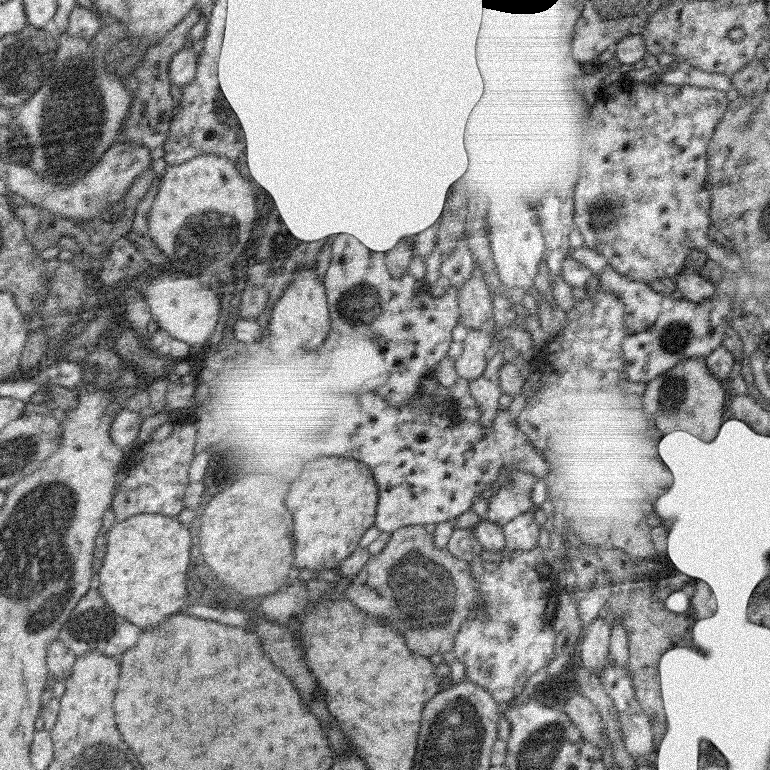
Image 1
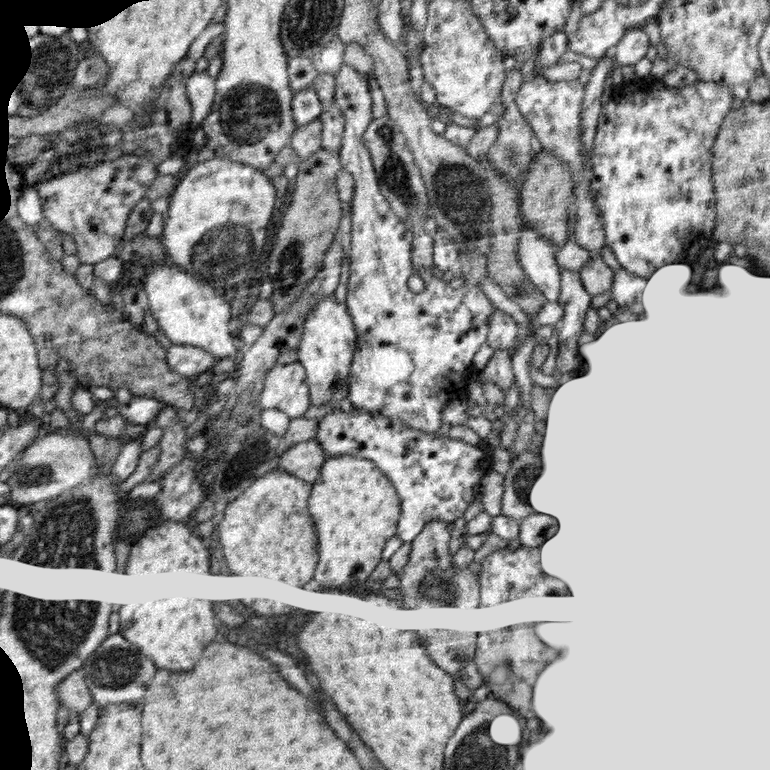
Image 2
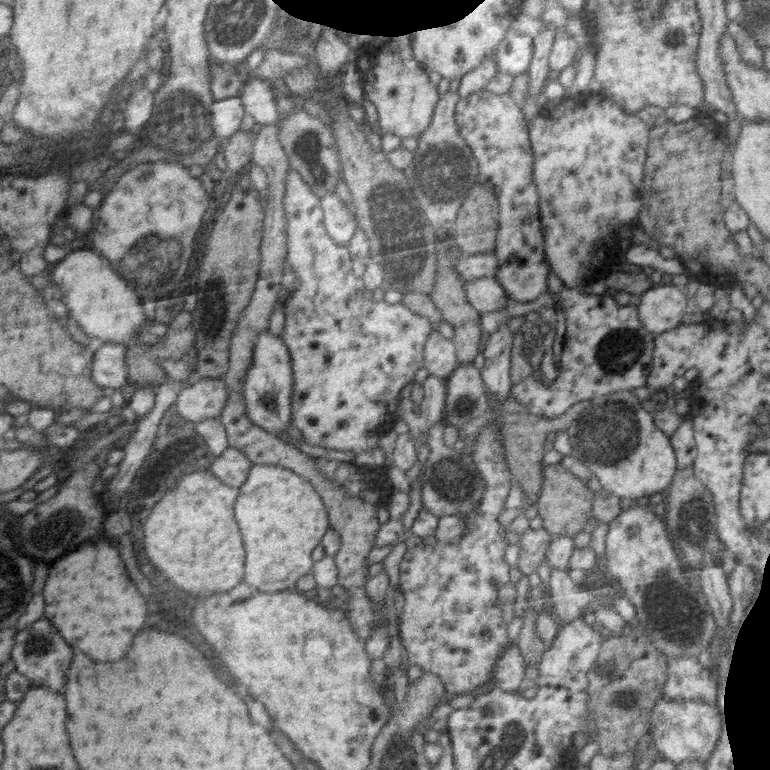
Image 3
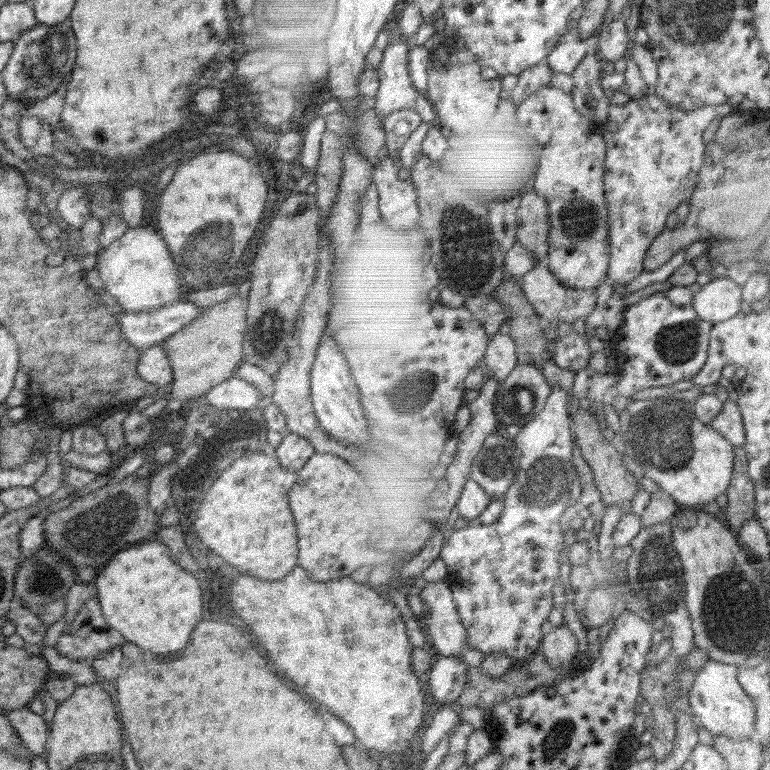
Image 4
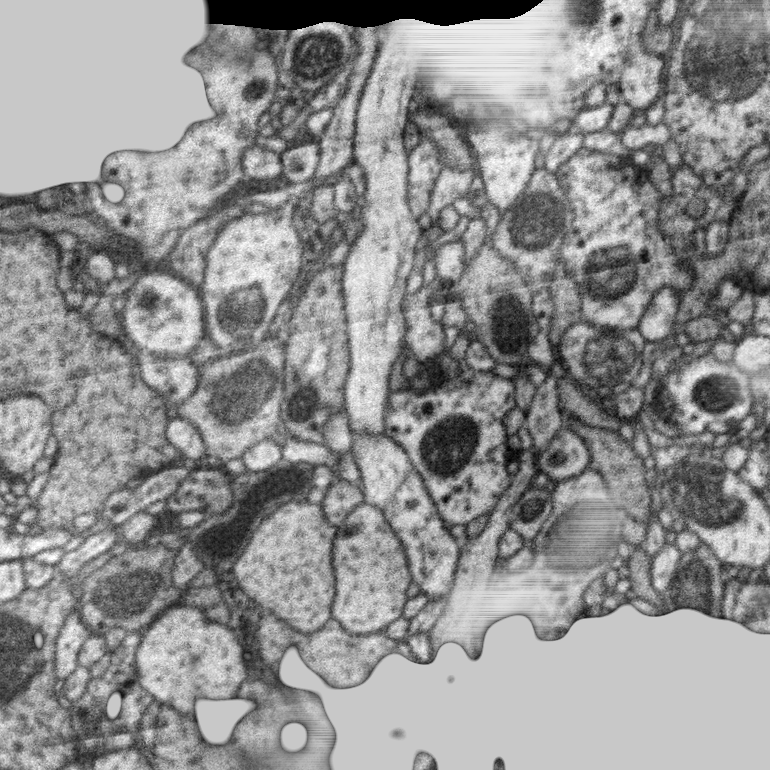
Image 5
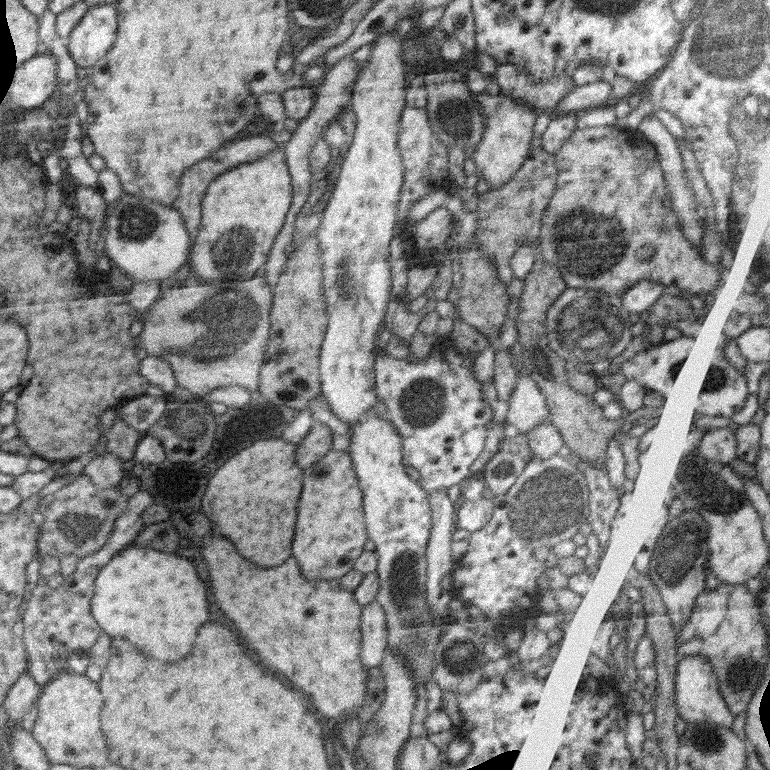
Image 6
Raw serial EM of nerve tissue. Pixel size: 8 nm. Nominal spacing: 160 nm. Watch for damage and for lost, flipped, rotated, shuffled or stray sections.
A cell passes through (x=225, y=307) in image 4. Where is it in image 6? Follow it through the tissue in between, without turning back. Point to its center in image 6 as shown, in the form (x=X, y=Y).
(x=215, y=335)

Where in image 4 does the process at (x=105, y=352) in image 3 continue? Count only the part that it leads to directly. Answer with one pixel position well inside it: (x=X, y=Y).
(x=155, y=367)

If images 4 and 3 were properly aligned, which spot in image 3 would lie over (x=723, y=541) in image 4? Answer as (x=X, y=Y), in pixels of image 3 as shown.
(x=670, y=548)

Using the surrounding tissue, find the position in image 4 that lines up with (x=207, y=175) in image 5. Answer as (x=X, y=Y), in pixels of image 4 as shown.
(x=173, y=119)

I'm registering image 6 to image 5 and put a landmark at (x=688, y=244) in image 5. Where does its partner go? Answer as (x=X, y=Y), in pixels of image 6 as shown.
(x=681, y=222)

